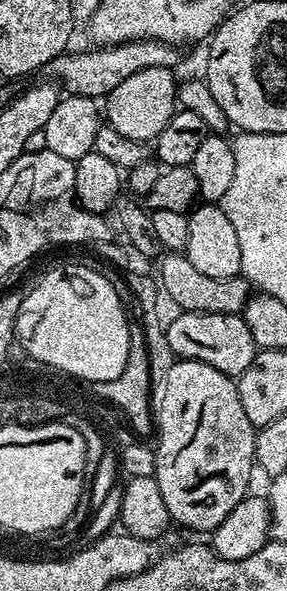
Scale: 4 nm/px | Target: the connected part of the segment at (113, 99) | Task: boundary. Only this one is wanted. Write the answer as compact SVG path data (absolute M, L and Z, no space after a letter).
M150 67L124 79L104 99L104 117L107 124L128 139L143 143L155 140L178 107L178 81L174 79L173 73L171 68Z

